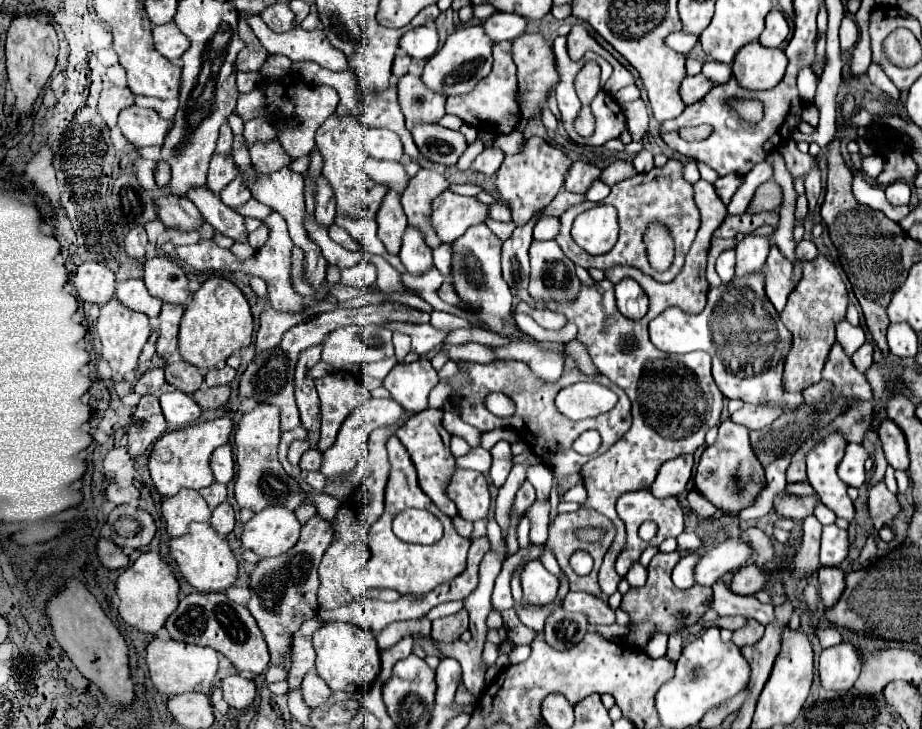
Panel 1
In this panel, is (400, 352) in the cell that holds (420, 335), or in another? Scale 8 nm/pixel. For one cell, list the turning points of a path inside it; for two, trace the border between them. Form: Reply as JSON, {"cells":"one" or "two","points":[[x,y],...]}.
{"cells":"two","points":[[392,331],[402,332],[403,334],[406,334],[407,336],[411,337],[410,352]]}

